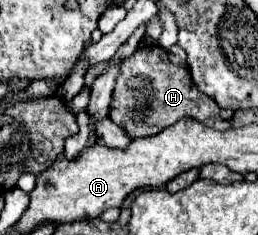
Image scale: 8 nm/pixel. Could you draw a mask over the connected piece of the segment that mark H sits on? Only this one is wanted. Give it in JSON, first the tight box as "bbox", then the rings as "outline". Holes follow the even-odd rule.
{"bbox":[109,46,231,138],"outline":[[[161,46],[139,48],[133,56],[123,60],[123,66],[121,66],[121,72],[119,72],[117,84],[115,84],[115,104],[111,104],[111,112],[109,112],[109,118],[117,126],[121,126],[131,138],[155,136],[163,128],[179,122],[185,116],[195,118],[201,124],[205,124],[209,128],[217,128],[217,130],[225,130],[231,126],[227,120],[221,120],[217,102],[213,102],[209,96],[201,94],[193,86],[189,72],[185,68],[181,68],[181,74],[179,74],[179,68],[169,62],[167,50],[163,50]],[[143,72],[149,76],[149,80],[153,84],[153,98],[149,98],[149,106],[147,106],[147,102],[137,102],[137,98],[133,98],[133,94],[129,94],[129,88],[125,86],[127,78],[131,78],[133,74],[143,74]]]}

